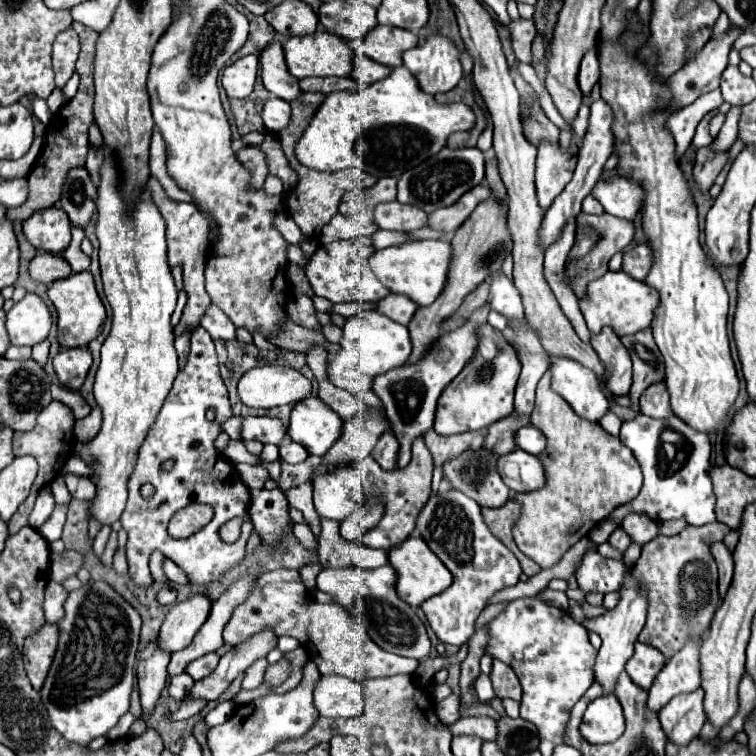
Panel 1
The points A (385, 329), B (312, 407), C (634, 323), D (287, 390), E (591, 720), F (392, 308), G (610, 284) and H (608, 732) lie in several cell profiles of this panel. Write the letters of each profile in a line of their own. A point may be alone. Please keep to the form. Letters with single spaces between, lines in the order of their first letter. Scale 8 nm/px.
A
B
C G
D
E H
F

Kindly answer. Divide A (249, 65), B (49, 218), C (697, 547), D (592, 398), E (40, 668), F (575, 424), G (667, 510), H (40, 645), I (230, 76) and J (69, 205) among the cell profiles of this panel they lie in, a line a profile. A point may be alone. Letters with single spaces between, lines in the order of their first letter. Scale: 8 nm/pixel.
A I
B
C
D
E H
F
G
J

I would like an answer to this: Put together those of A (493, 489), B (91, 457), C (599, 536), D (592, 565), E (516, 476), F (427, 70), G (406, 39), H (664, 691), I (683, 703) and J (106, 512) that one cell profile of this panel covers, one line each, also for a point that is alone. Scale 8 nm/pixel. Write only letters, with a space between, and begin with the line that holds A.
A
B J
C
D
E
F
G
H
I

